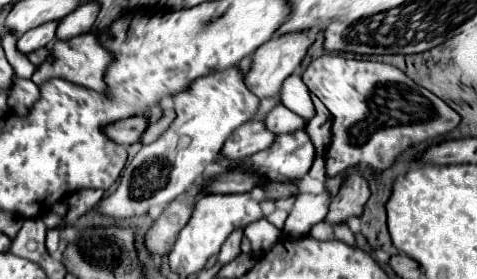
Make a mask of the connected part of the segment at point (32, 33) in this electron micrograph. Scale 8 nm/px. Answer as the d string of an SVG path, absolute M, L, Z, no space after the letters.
M51 20L51 22L45 22L37 28L31 28L29 32L25 32L19 42L17 42L17 48L25 54L25 52L33 52L35 48L43 48L47 42L55 40L55 32L57 32L57 26L59 26L61 20Z

